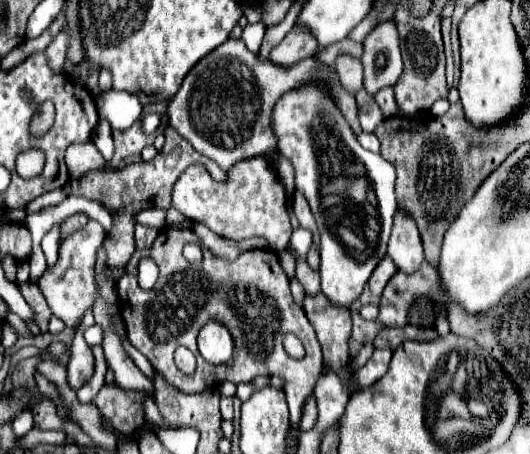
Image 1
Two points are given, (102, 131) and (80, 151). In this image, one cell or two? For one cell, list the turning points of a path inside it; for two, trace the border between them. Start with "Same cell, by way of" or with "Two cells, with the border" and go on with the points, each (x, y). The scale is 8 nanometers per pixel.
Two cells, with the border (91, 139), (92, 142), (94, 142), (94, 144), (96, 144), (96, 146), (100, 149), (100, 152), (102, 153), (102, 156), (105, 158), (106, 162)

